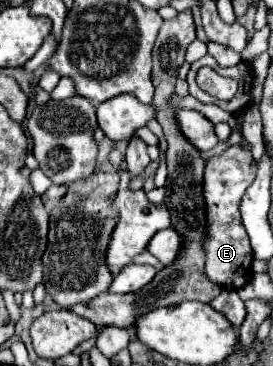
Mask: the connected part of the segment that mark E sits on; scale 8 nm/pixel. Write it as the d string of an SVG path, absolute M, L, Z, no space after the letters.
M230 147L222 155L210 157L206 163L206 207L210 219L210 239L206 241L206 273L208 279L220 283L224 289L240 289L252 275L252 249L242 227L240 219L240 201L254 181L256 163L248 149L244 147Z

